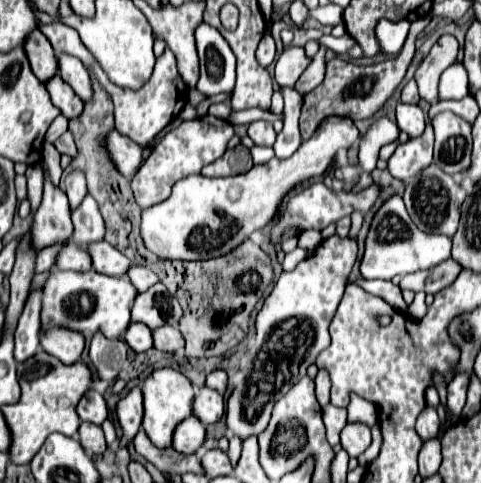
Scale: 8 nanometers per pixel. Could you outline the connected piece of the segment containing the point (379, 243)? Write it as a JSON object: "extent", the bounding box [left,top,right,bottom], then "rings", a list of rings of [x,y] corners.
{"extent":[359,195,451,281],"rings":[[[393,195],[373,215],[369,233],[365,237],[365,253],[359,271],[365,279],[391,281],[395,275],[407,275],[407,273],[431,269],[449,257],[451,257],[451,239],[439,235],[431,237],[431,233],[419,231],[411,223],[401,195]]]}

